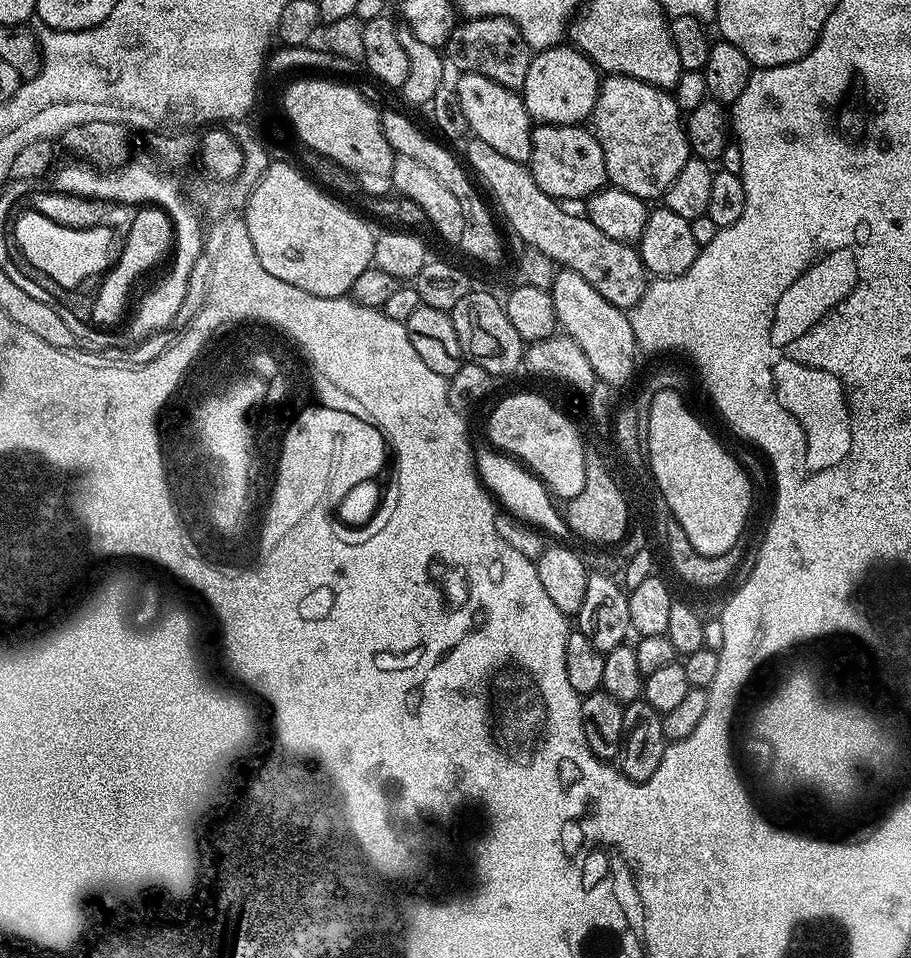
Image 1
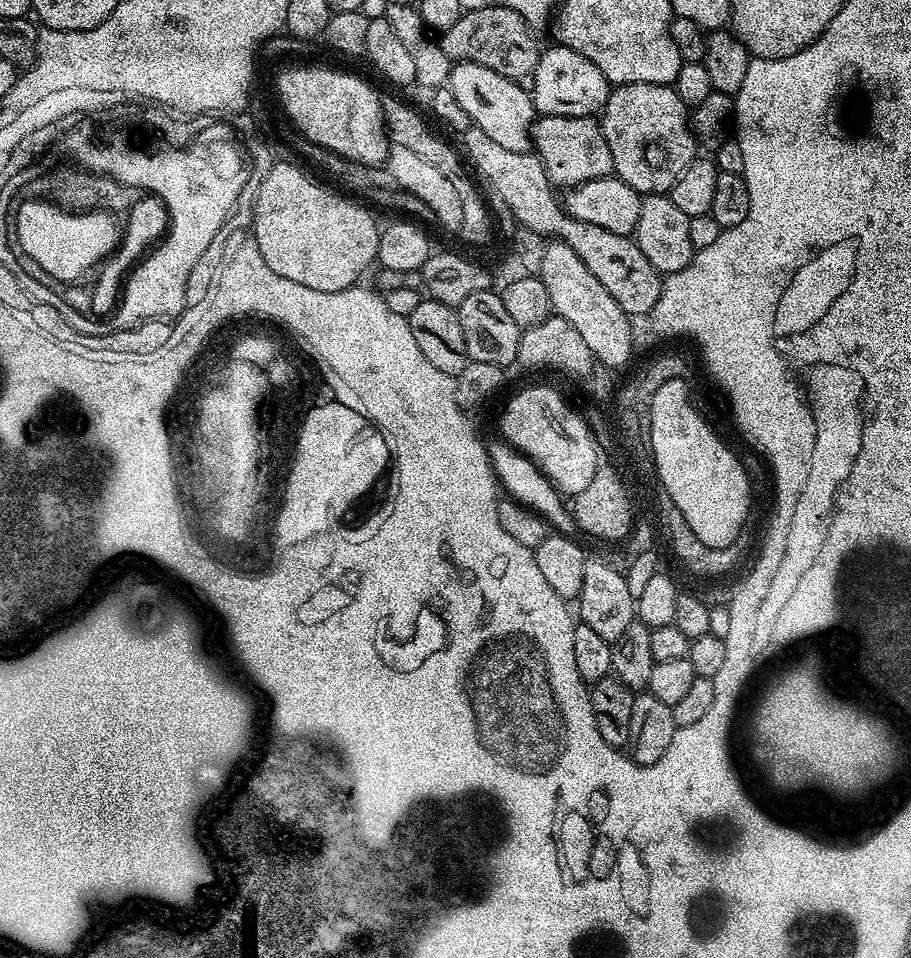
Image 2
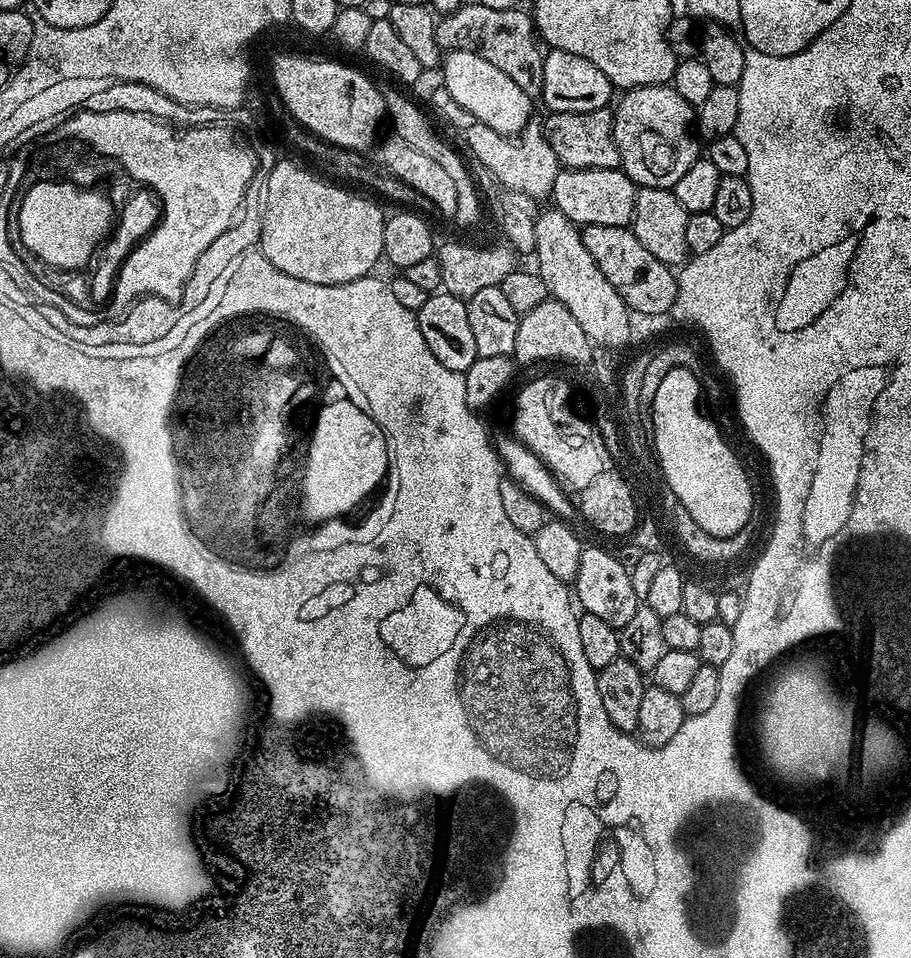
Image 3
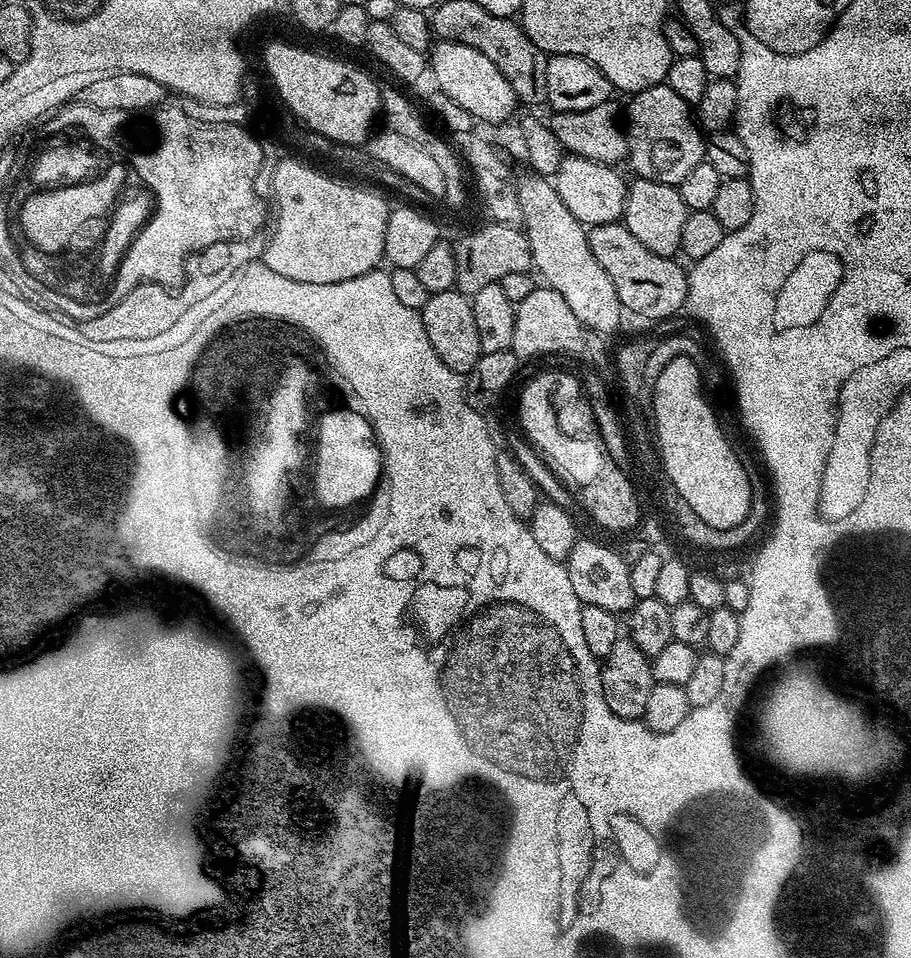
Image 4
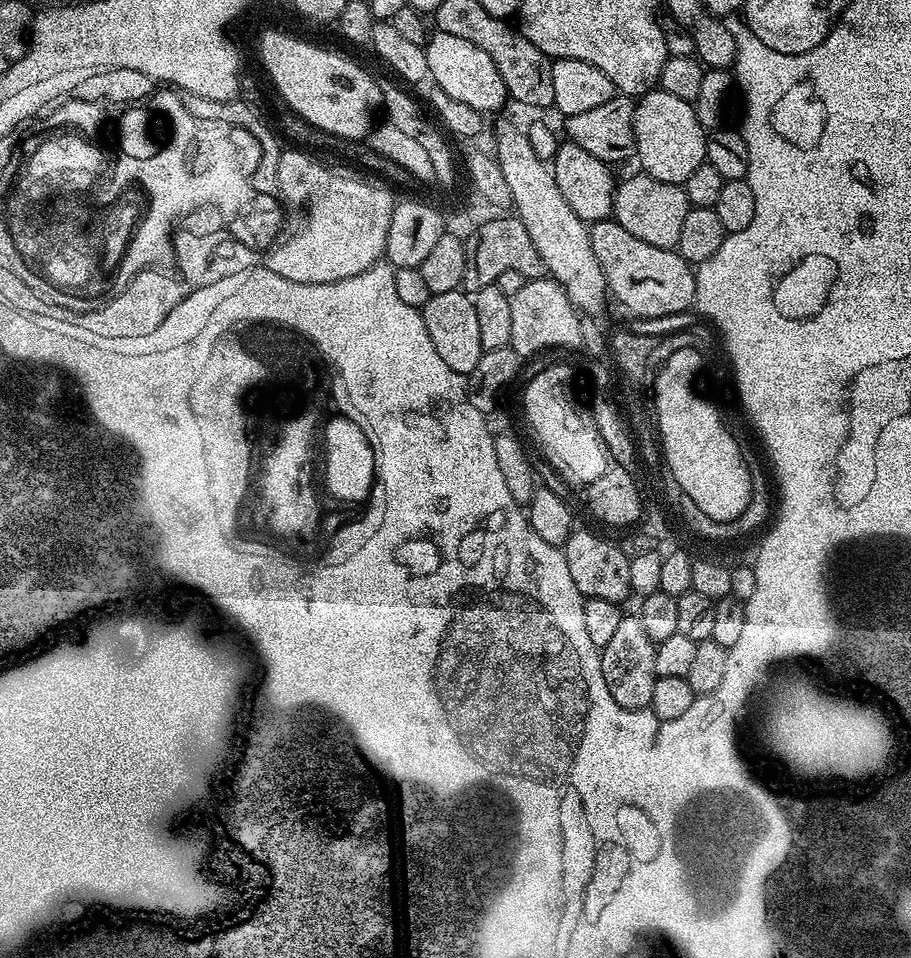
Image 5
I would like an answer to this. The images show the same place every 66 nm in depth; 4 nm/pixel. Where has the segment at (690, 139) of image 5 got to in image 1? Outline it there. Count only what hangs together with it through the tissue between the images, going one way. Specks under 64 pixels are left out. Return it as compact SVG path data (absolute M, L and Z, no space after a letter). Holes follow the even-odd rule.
M605 75L600 81L600 93L590 117L590 124L606 158L608 184L613 188L626 190L626 194L634 194L645 202L659 201L670 182L678 178L678 170L682 170L682 166L686 166L690 158L686 124L676 104L675 95L663 88L655 88L653 84L629 76Z

